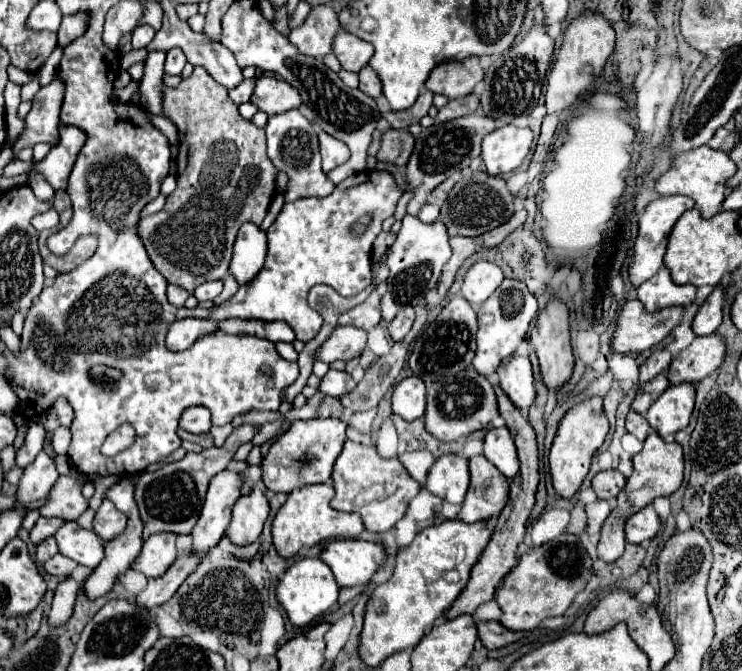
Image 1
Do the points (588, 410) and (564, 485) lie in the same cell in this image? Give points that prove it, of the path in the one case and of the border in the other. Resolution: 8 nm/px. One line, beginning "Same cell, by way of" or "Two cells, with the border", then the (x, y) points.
Same cell, by way of (564, 484)

